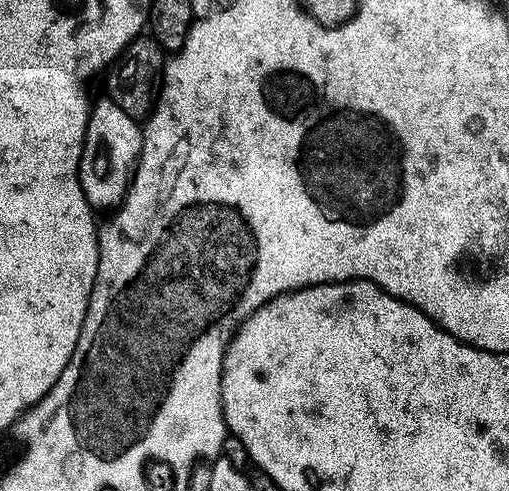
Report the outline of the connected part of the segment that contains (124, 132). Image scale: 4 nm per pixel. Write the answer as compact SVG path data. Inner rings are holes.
M109 98L102 99L91 104L83 153L79 159L79 181L92 209L114 210L122 204L127 194L129 181L143 145L143 129L140 121L129 118L129 114L125 114L125 110L117 106L117 102Z

